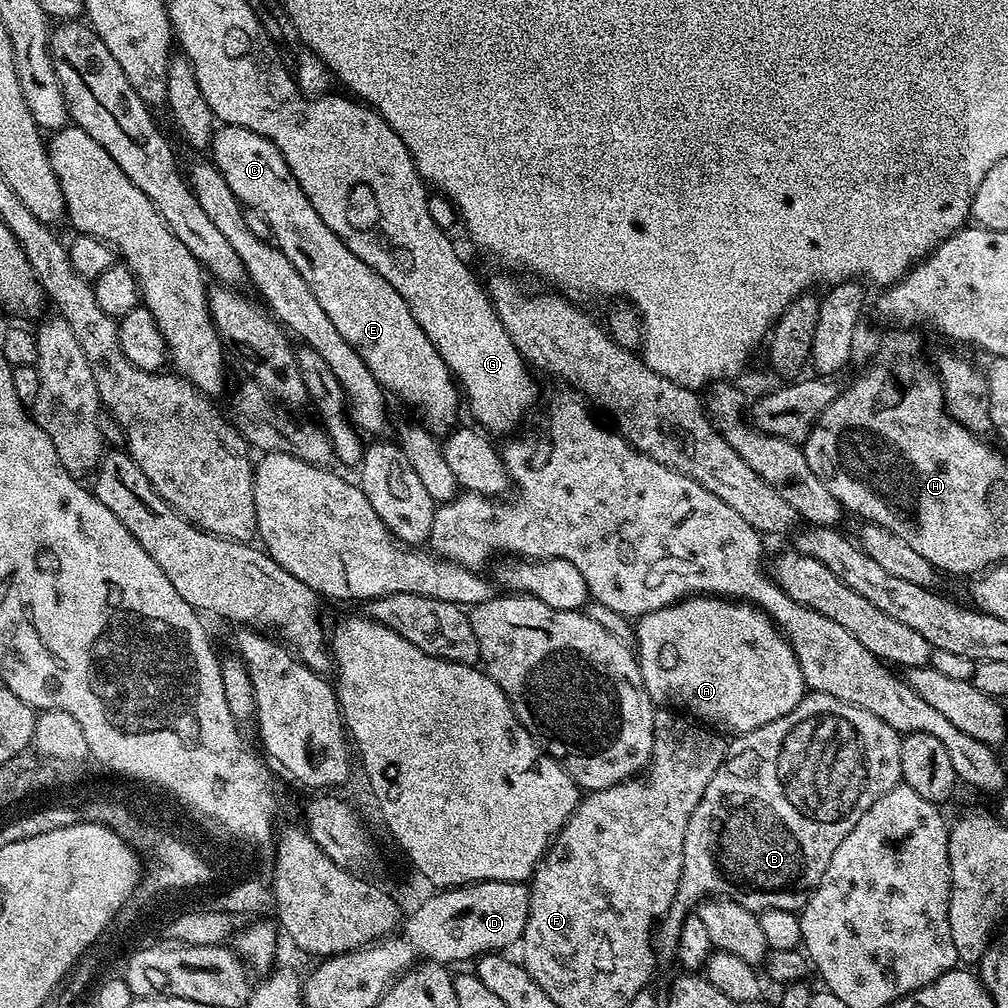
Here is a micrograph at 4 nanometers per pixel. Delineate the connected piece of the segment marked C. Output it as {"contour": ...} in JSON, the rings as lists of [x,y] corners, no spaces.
{"contour":[[[221,123],[212,133],[210,159],[222,178],[226,178],[226,186],[234,190],[241,205],[258,210],[258,214],[270,222],[271,239],[282,254],[289,257],[295,252],[313,254],[323,244],[324,227],[318,218],[318,210],[310,206],[310,198],[270,138],[243,126]]]}

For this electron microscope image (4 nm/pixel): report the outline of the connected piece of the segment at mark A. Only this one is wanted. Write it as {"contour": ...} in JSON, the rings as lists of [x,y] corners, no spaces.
{"contour":[[[690,596],[677,604],[667,604],[662,610],[654,610],[635,621],[634,651],[640,661],[642,682],[653,702],[660,706],[671,706],[673,709],[683,710],[689,717],[716,730],[729,728],[732,734],[758,730],[758,726],[766,726],[766,722],[774,722],[774,718],[782,718],[782,714],[790,714],[790,710],[794,710],[794,706],[798,706],[798,702],[806,695],[802,670],[798,666],[798,658],[794,650],[788,645],[788,639],[780,633],[772,618],[755,604],[718,596]]]}

